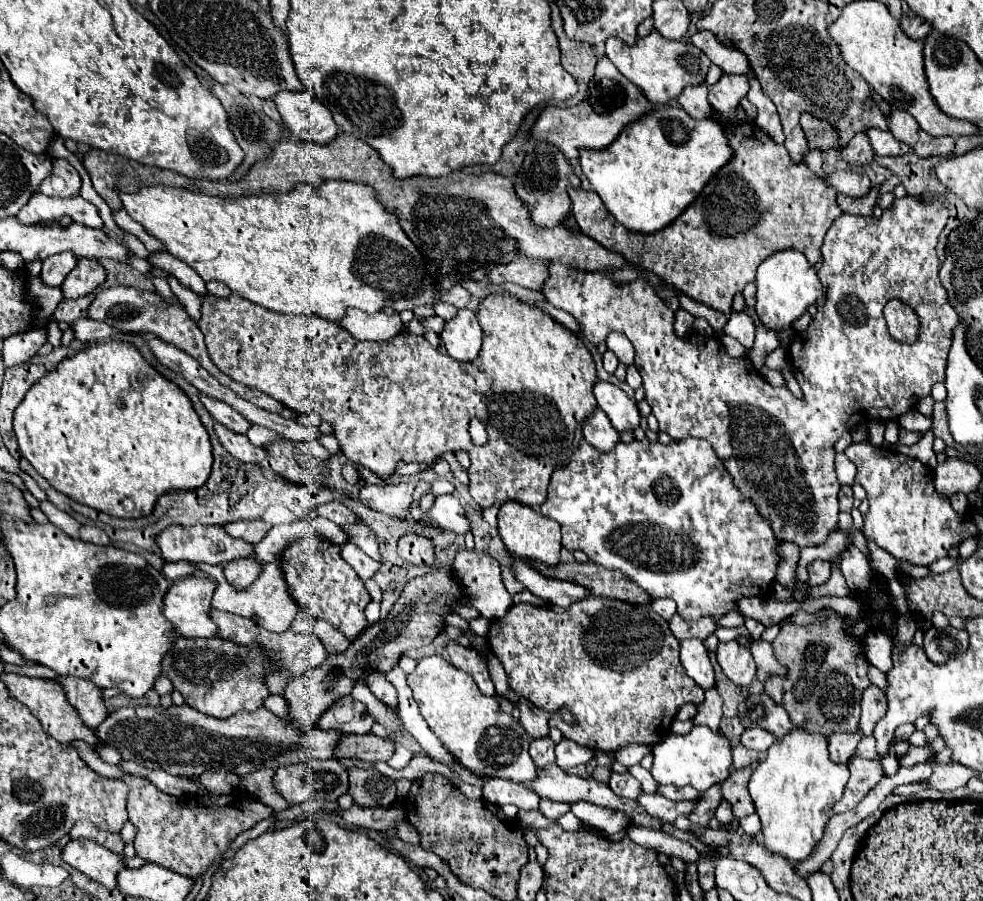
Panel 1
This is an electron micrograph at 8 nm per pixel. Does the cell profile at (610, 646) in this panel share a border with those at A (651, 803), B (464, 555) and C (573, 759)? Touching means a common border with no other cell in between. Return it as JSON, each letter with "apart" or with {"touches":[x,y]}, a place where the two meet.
{"A":"apart","B":{"touches":[504,615]},"C":{"touches":[580,743]}}

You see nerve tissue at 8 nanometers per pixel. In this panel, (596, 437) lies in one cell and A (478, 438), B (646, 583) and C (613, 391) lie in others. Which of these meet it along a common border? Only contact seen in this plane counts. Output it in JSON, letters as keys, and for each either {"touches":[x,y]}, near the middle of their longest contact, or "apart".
{"A":"apart","B":{"touches":[598,449]},"C":{"touches":[608,419]}}

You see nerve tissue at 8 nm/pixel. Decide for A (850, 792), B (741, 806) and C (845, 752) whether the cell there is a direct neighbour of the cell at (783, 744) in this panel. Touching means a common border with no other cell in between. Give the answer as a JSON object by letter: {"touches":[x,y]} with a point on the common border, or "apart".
{"A":{"touches":[843,788]},"B":{"touches":[749,790]},"C":{"touches":[831,757]}}

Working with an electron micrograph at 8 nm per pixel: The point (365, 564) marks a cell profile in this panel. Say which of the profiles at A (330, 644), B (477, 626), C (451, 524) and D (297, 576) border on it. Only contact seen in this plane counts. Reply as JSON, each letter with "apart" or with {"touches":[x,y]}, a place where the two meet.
{"A":"apart","B":"apart","C":"apart","D":{"touches":[350,565]}}

